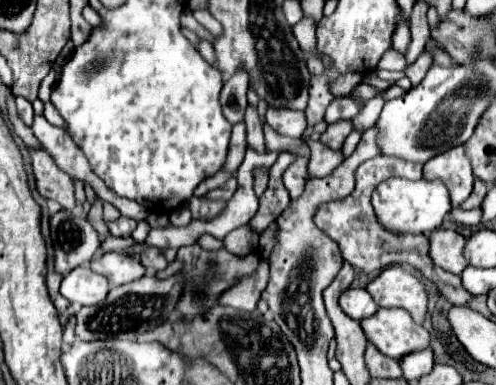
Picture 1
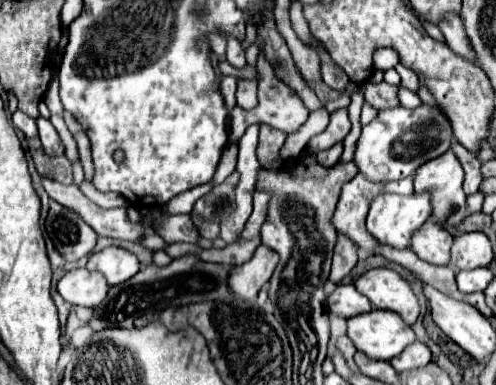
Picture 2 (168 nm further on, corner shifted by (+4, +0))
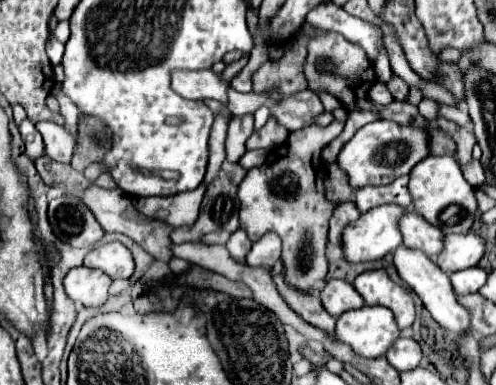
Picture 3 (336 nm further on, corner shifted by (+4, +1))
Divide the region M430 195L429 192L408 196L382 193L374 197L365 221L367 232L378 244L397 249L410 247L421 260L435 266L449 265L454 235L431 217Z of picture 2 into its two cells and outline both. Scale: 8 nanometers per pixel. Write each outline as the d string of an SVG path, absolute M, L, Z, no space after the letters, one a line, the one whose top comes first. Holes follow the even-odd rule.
M429 192L408 196L382 193L374 197L365 221L367 232L378 244L397 249L410 247L413 232L418 231L422 224L427 223L427 220L432 218L430 195Z
M431 218L418 231L413 232L410 248L421 260L435 266L447 266L450 263L453 237L453 234Z

